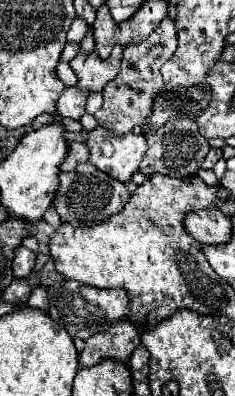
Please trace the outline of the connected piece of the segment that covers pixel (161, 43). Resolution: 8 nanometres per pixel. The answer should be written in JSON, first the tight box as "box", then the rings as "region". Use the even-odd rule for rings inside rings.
{"box":[94,19,176,135],"region":[[[164,19],[136,47],[138,49],[136,53],[128,53],[128,47],[124,47],[124,57],[122,57],[120,71],[118,71],[114,81],[106,83],[106,87],[102,91],[104,103],[94,113],[94,117],[98,119],[98,123],[102,127],[106,127],[110,131],[116,131],[118,135],[124,135],[124,133],[130,133],[132,127],[144,125],[148,121],[154,97],[164,89],[160,67],[174,55],[174,47],[176,47],[176,31],[174,31],[174,21],[172,19]]]}

